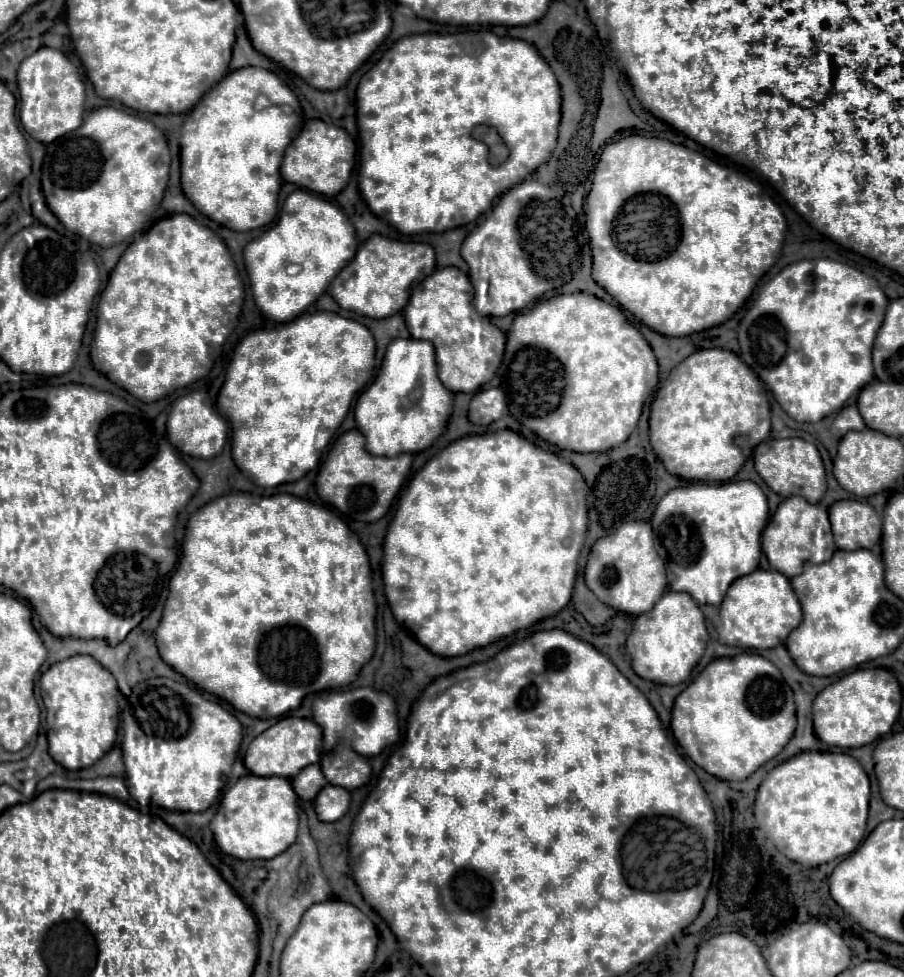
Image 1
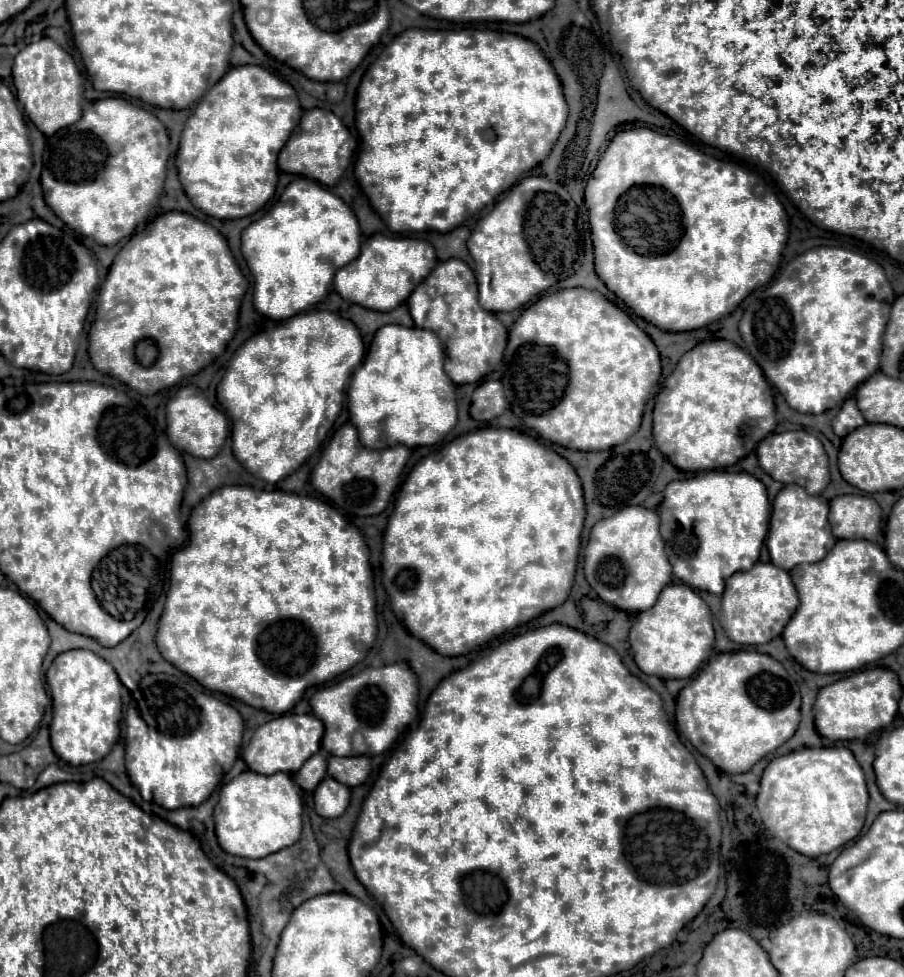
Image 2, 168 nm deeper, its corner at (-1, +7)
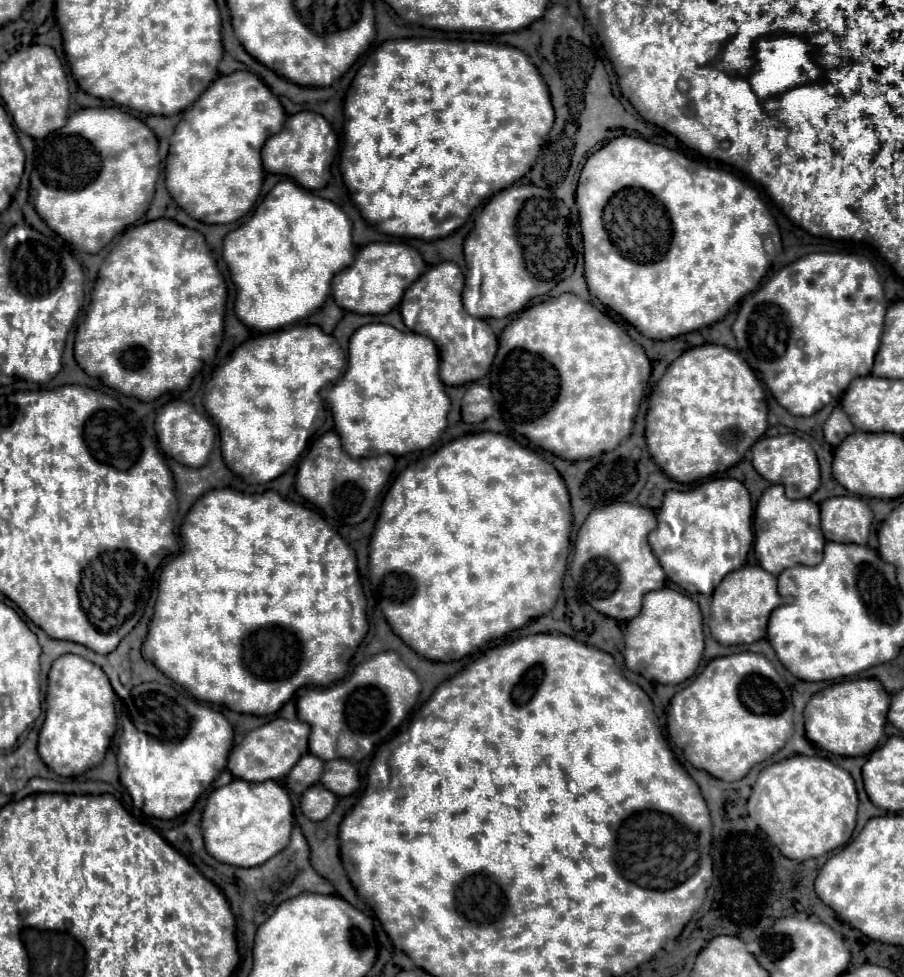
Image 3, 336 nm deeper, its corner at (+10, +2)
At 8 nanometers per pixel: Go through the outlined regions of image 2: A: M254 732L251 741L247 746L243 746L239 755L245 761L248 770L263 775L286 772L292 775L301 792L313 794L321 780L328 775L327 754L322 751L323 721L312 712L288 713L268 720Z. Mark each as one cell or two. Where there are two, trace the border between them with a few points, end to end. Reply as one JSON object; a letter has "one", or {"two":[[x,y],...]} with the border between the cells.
{"A":{"two":[[322,751],[315,753],[298,770],[291,774]]}}

